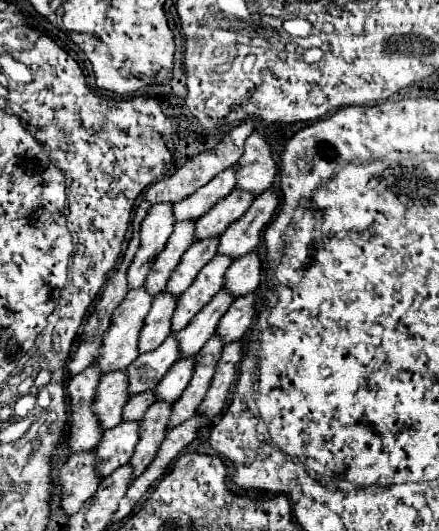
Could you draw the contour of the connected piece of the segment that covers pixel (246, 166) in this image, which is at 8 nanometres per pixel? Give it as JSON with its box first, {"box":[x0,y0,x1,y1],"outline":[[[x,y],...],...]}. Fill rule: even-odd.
{"box":[235,133,277,195],"outline":[[[251,133],[245,141],[245,151],[237,163],[235,189],[261,195],[269,189],[277,175],[277,161],[271,155],[271,147],[261,133]]]}

